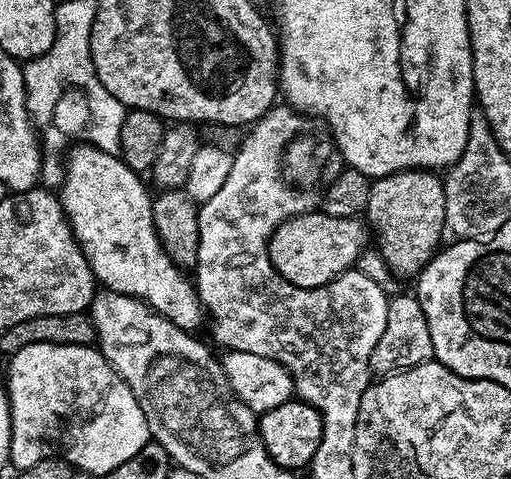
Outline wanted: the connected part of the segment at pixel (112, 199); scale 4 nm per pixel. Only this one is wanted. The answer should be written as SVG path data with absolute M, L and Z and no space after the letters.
M88 143L80 144L81 145L75 146L69 153L69 173L67 169L67 176L62 180L59 186L59 196L61 198L61 206L65 208L65 219L73 229L74 235L77 236L77 241L81 245L81 250L85 252L85 258L91 267L94 278L96 278L100 284L102 281L102 286L104 286L105 289L110 289L116 293L122 293L123 295L138 297L140 301L144 301L146 305L150 305L159 315L163 315L171 323L175 323L179 326L179 328L197 331L197 328L201 325L201 317L203 321L203 306L201 300L197 298L197 290L194 282L190 280L190 278L188 281L188 279L185 278L188 276L186 276L182 269L163 251L161 241L158 239L157 232L155 231L155 223L153 222L153 197L151 196L151 193L148 193L148 191L145 190L145 185L141 182L144 181L142 174L136 173L131 167L127 167L127 163L121 160L117 153L108 153L102 149L95 148L95 146Z

